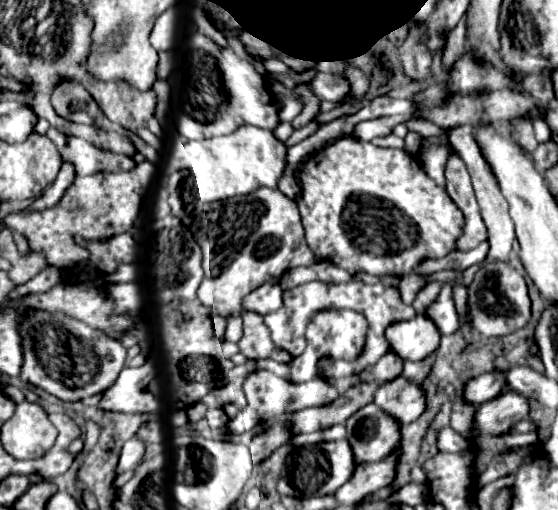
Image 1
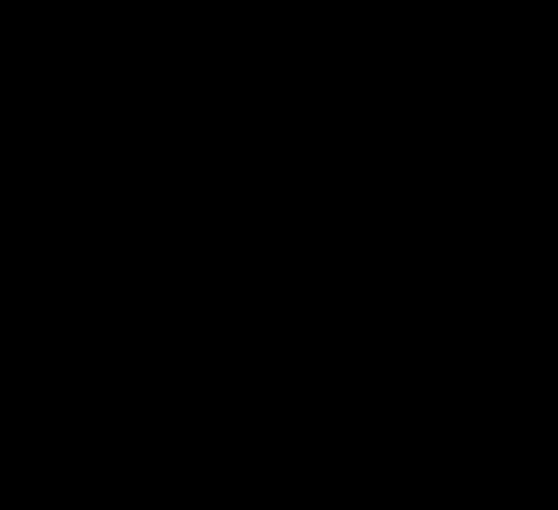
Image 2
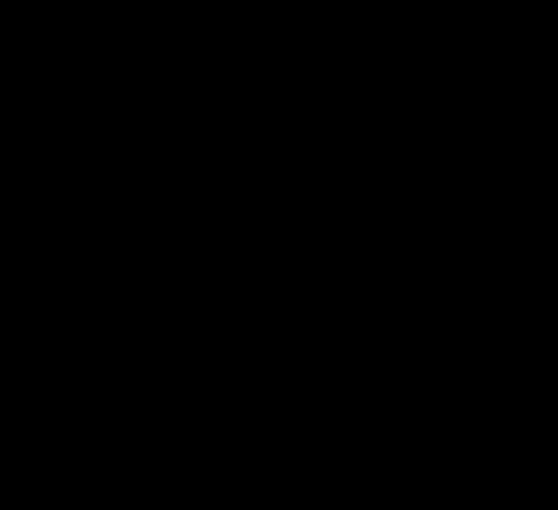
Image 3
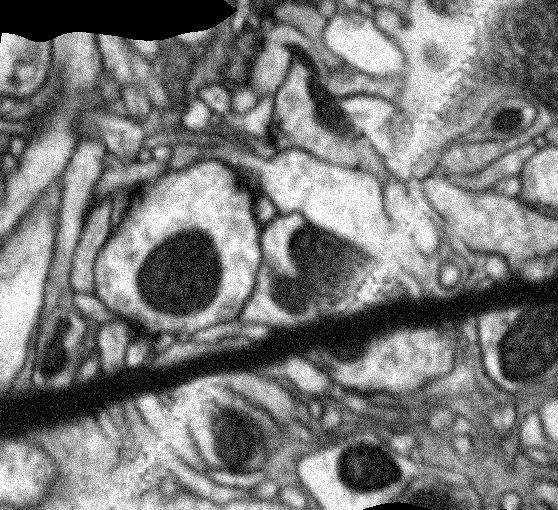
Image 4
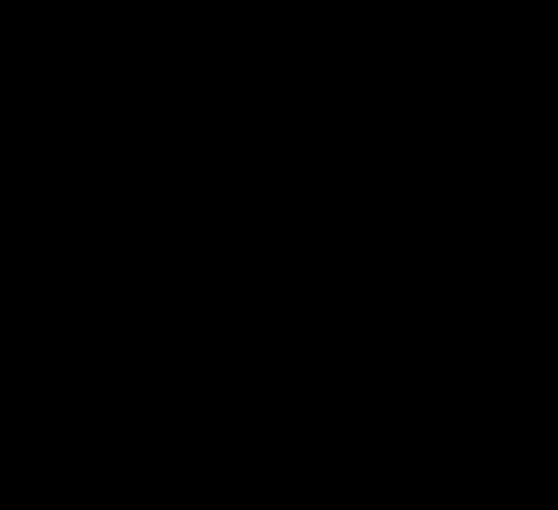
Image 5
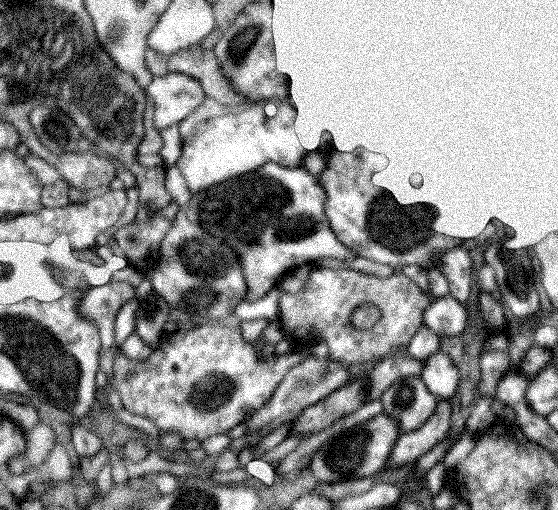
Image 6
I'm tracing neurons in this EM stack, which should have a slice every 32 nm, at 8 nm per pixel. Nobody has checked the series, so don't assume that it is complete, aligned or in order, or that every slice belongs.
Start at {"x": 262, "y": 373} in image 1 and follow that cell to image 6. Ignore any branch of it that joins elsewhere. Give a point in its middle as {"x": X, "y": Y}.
{"x": 305, "y": 384}

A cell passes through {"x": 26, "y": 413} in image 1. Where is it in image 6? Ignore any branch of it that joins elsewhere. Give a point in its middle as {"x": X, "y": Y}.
{"x": 37, "y": 446}

